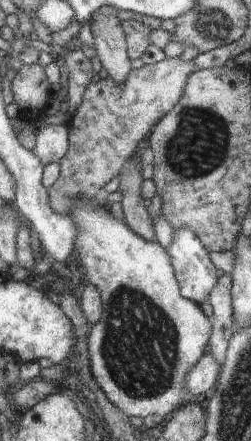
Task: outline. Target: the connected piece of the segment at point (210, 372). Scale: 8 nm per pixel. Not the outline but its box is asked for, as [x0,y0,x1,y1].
[187,350,221,398]

